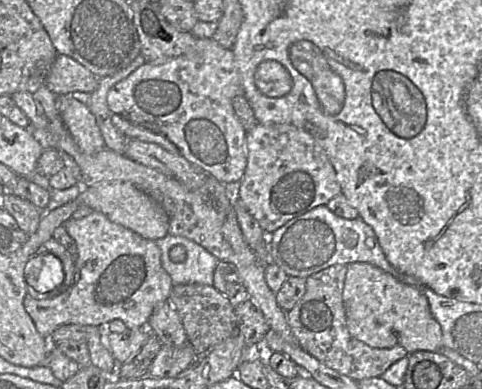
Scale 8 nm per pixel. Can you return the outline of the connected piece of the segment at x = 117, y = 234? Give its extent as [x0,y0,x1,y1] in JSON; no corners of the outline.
[24,210,174,338]

